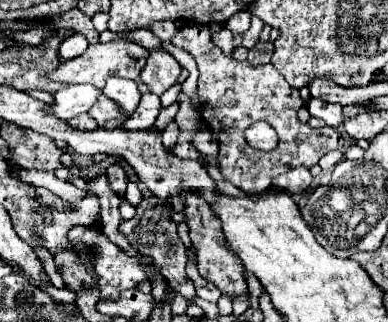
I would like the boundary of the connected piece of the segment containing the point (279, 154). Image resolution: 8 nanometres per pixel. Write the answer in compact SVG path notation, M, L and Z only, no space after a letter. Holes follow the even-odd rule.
M186 24L172 38L172 44L190 52L198 64L198 99L202 120L206 120L220 144L218 162L222 176L246 194L262 193L270 187L276 176L294 166L312 168L330 150L344 150L346 140L338 128L314 130L298 120L298 110L302 106L300 92L294 90L272 64L250 66L248 62L228 58L212 42L208 26L200 28L200 24ZM258 120L268 122L280 134L280 142L274 152L262 152L246 142L244 130Z

